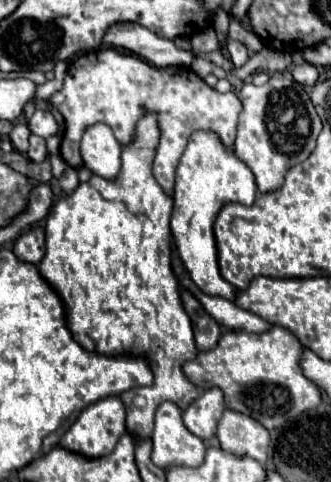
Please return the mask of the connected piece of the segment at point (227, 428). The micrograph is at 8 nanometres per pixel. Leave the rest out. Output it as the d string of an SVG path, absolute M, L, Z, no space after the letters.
M225 408L219 426L217 438L221 448L239 456L251 456L257 462L267 462L267 448L269 448L269 430L263 428L251 416L243 416L241 412L231 412Z

